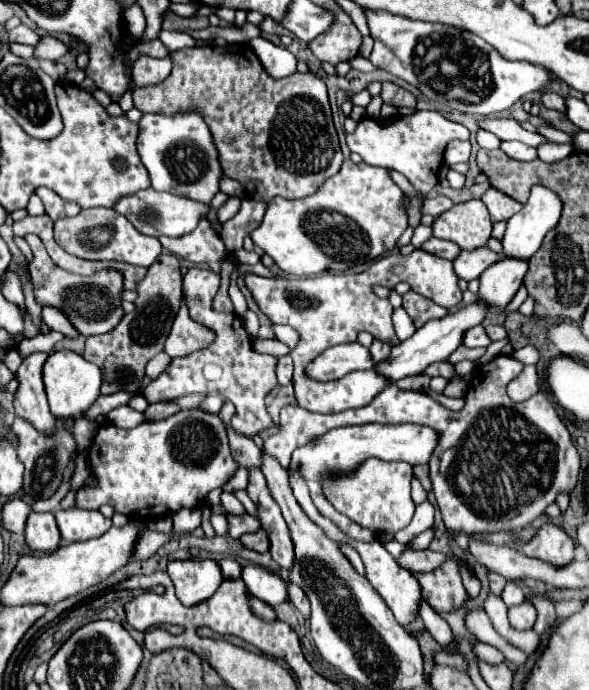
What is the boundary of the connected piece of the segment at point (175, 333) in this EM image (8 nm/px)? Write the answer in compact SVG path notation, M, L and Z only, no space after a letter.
M182 297L182 305L180 305L180 311L174 319L170 335L166 339L164 351L170 357L182 357L182 355L188 355L196 349L206 347L212 339L214 339L214 335L210 333L210 329L206 329L200 323L190 319L188 307L186 307L186 297Z

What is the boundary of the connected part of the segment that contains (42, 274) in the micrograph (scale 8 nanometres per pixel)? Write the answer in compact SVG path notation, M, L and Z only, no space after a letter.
M32 233L24 237L26 243L32 249L32 261L28 263L28 271L34 285L34 297L40 305L50 305L54 309L62 309L70 323L78 329L82 335L96 335L96 333L108 333L122 321L124 309L122 309L122 291L124 291L124 277L118 269L100 269L98 273L90 277L74 275L50 261L50 255L46 253L46 247L42 245L42 239L34 237Z

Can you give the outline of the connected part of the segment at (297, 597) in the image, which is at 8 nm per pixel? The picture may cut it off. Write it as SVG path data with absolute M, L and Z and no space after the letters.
M294 583L288 585L288 597L290 597L290 603L292 603L304 617L310 615L310 603L308 603L308 597L304 595L304 591L302 591L298 585L294 585Z

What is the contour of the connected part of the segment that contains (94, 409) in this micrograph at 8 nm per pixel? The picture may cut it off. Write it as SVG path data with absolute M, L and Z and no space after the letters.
M126 391L112 393L112 395L100 395L96 399L96 403L86 411L86 417L90 417L92 421L96 421L98 415L108 415L112 409L116 409L120 405L126 405L130 397L132 397L132 393L126 393Z

